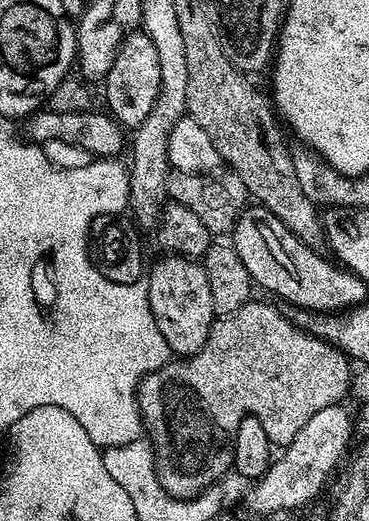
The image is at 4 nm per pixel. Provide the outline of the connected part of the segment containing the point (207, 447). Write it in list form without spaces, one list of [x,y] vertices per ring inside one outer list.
[[[252,300],[241,308],[237,308],[237,312],[233,312],[229,316],[224,318],[216,317],[215,322],[211,325],[211,331],[205,340],[205,344],[197,353],[180,357],[178,360],[169,360],[160,370],[145,375],[143,381],[139,384],[139,393],[137,395],[139,414],[143,417],[143,429],[146,437],[155,450],[156,474],[159,477],[160,484],[164,486],[165,492],[171,497],[190,499],[198,497],[207,487],[216,485],[220,481],[218,478],[226,470],[230,471],[232,469],[233,435],[237,432],[241,420],[248,416],[261,420],[261,428],[267,430],[269,440],[276,447],[288,446],[297,436],[297,432],[301,432],[301,428],[305,428],[305,424],[309,424],[309,420],[313,416],[317,416],[317,412],[321,412],[323,408],[340,405],[344,401],[343,397],[349,394],[353,386],[353,369],[351,370],[350,365],[352,366],[352,363],[342,350],[330,346],[325,340],[313,336],[309,331],[302,330],[300,326],[291,321],[286,313],[282,314],[277,307],[270,306],[267,302]]]

